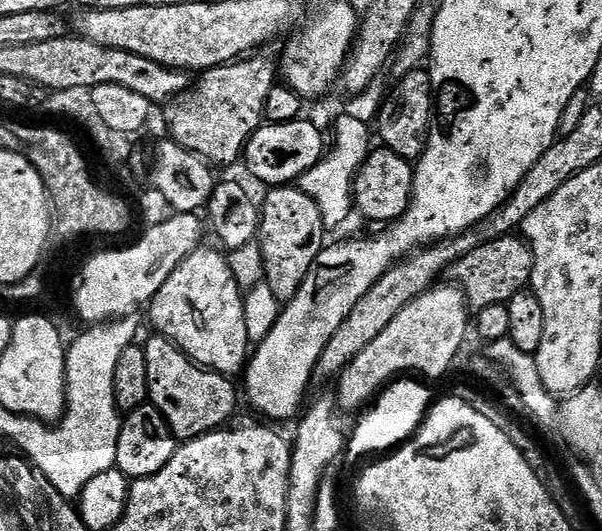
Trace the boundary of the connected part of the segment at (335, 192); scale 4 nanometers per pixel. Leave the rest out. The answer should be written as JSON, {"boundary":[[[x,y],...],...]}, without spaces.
{"boundary":[[[341,116],[337,125],[333,128],[334,136],[328,145],[324,157],[307,174],[303,174],[299,186],[303,194],[307,194],[319,206],[323,214],[323,222],[327,226],[341,224],[349,216],[349,211],[354,211],[353,203],[353,179],[357,177],[357,169],[365,163],[369,157],[371,145],[371,128],[364,124],[357,116]]]}

